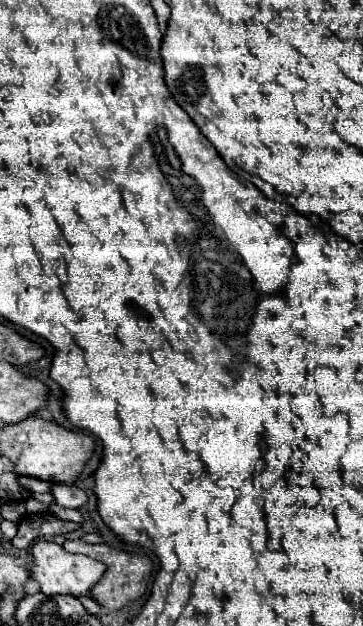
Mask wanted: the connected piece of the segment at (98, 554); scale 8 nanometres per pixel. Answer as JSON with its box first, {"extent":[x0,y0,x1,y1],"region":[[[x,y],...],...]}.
{"extent":[64,540,154,610],"region":[[[66,540],[64,548],[68,552],[74,552],[74,554],[86,554],[86,556],[90,556],[90,558],[94,558],[98,562],[104,562],[108,566],[102,580],[90,590],[90,598],[94,598],[100,606],[104,606],[108,610],[120,610],[128,602],[134,602],[134,600],[138,600],[140,596],[146,594],[148,580],[150,580],[152,570],[154,570],[154,564],[152,564],[152,560],[148,556],[136,554],[136,552],[116,550],[116,548],[106,546],[106,544],[86,544],[84,540]]]}

